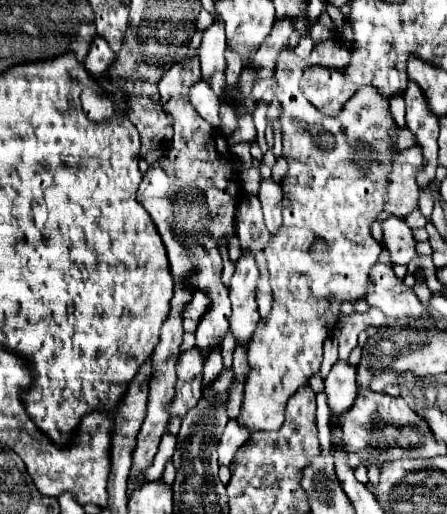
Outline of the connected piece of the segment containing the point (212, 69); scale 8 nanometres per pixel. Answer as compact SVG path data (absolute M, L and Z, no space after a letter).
M218 19L208 29L204 31L202 45L198 51L200 65L202 65L202 77L208 79L208 83L212 85L212 89L216 89L216 93L220 97L224 97L224 89L226 89L226 79L224 79L224 69L226 69L224 23Z

